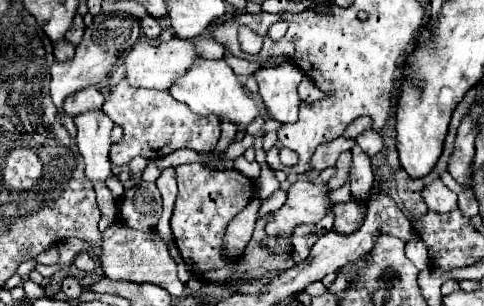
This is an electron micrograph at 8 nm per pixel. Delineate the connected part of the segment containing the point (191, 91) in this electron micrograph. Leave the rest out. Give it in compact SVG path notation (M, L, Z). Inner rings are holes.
M194 60L194 68L186 72L186 76L180 76L168 92L178 102L184 102L190 106L190 110L198 116L216 114L218 118L228 118L236 122L240 128L246 128L256 116L260 116L260 104L246 92L246 88L238 82L238 76L232 72L232 68L224 60Z

